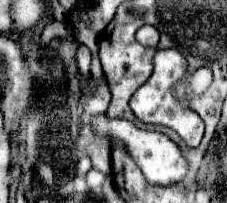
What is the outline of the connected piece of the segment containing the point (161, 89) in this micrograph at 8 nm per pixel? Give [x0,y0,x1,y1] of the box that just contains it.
[129,49,203,147]

